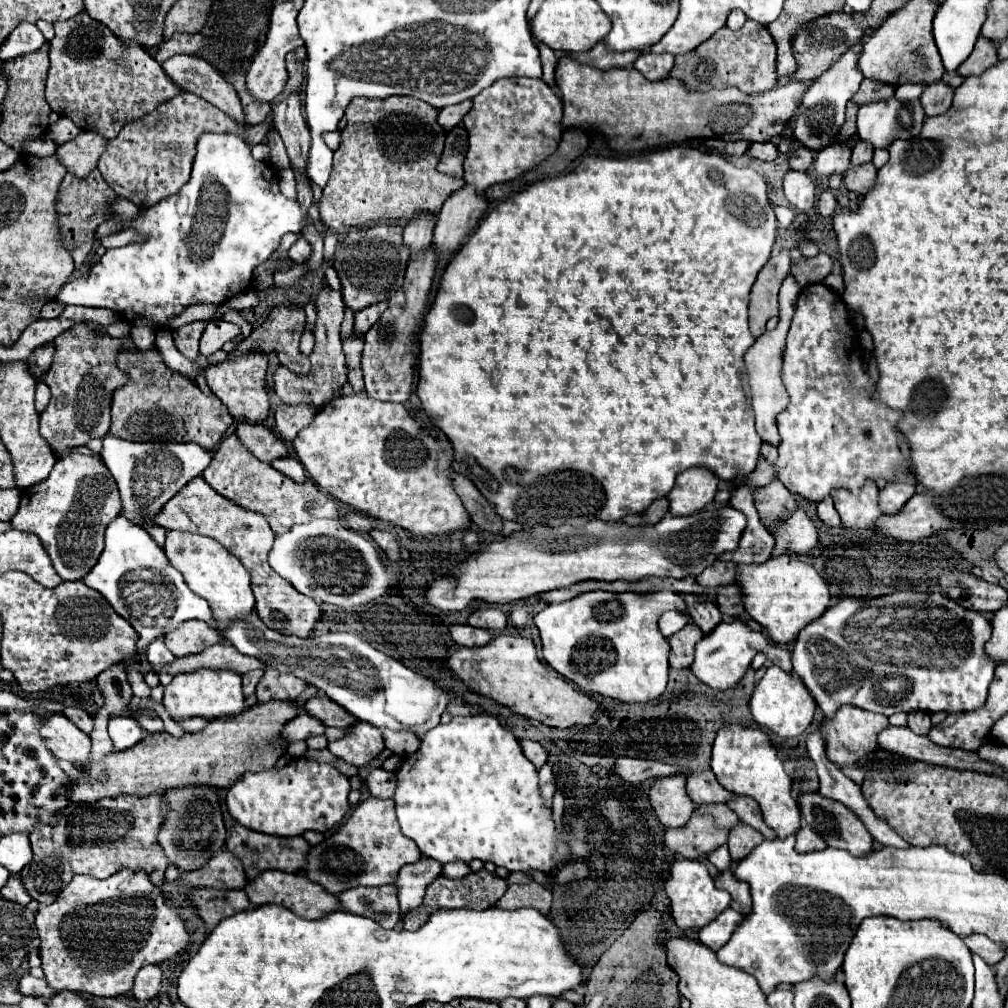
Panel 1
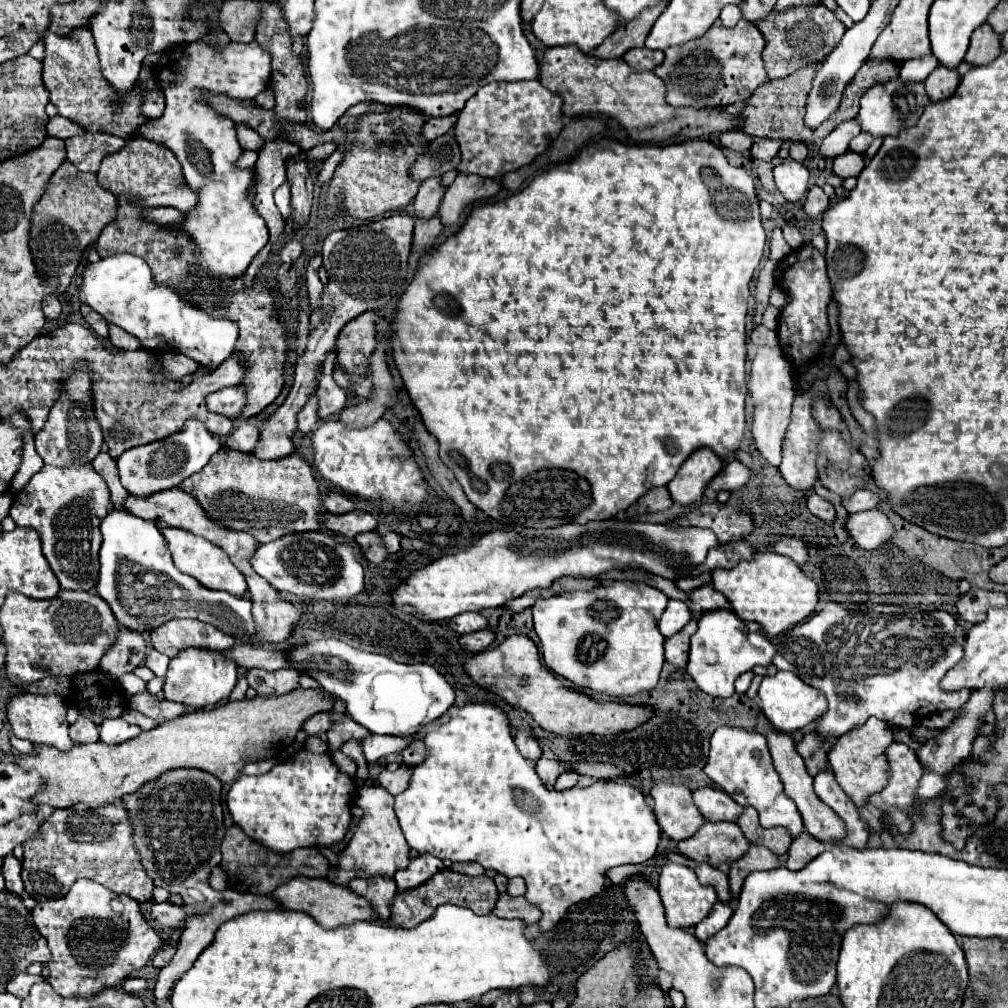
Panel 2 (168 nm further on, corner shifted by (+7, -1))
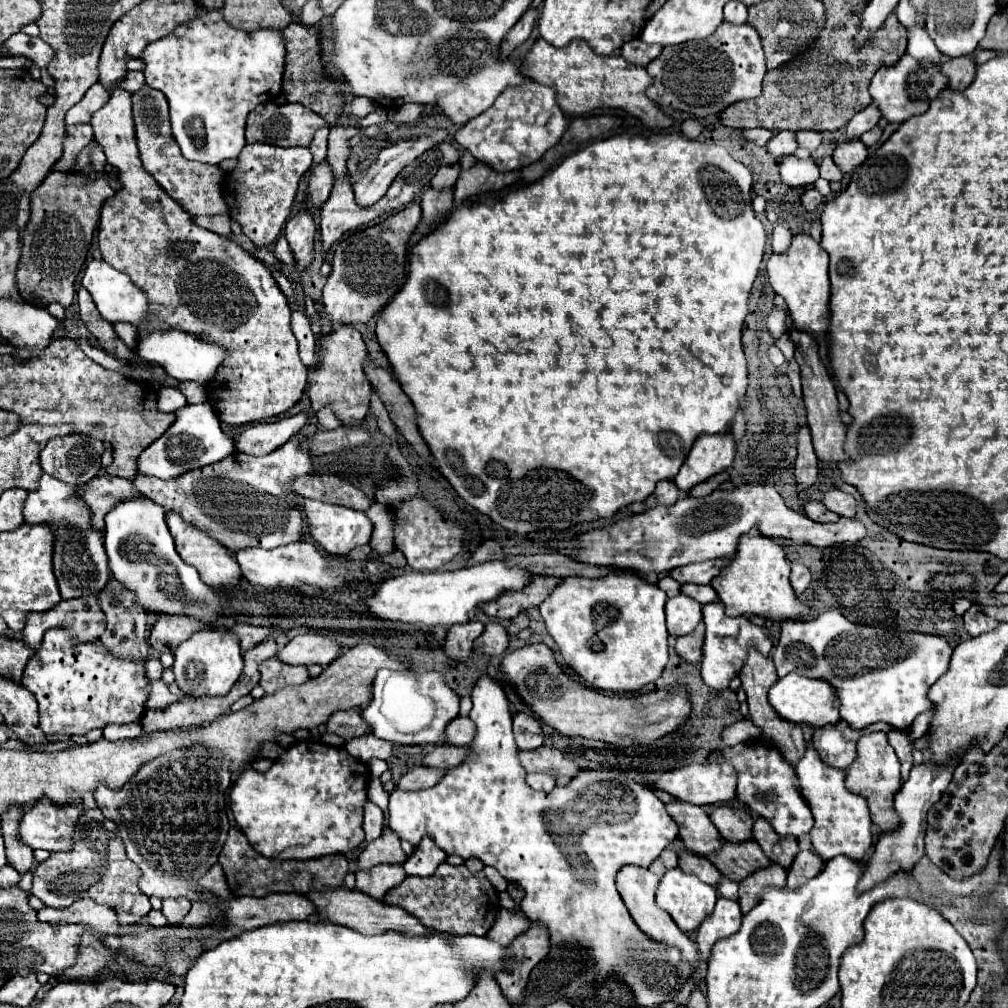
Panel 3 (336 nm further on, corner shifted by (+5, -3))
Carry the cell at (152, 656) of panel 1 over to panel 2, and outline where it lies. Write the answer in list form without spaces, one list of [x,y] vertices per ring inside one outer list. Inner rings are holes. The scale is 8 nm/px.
[[[152,648],[152,650],[148,652],[144,664],[146,664],[156,676],[164,678],[164,676],[166,676],[166,668],[168,668],[168,664],[170,664],[170,658],[168,658],[166,654],[162,654],[162,652],[158,652],[158,650]]]

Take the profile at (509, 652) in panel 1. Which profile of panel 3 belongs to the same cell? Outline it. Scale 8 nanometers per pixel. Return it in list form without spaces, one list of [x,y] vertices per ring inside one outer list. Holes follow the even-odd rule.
[[[530,644],[506,654],[502,672],[504,678],[516,686],[518,694],[532,708],[532,712],[536,712],[542,722],[564,736],[578,734],[582,738],[602,740],[624,748],[648,746],[658,738],[676,732],[682,722],[688,720],[692,710],[688,690],[678,684],[630,698],[616,694],[608,696],[600,694],[598,690],[590,690],[562,670],[554,658],[554,652],[546,644]]]

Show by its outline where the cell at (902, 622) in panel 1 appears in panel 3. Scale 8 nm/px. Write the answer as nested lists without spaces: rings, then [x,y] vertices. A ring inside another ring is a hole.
[[[826,610],[814,620],[784,620],[780,642],[770,656],[780,678],[788,672],[798,672],[808,678],[826,680],[842,702],[842,720],[856,730],[874,722],[908,730],[916,714],[932,708],[926,694],[938,676],[946,672],[952,648],[944,636],[858,626],[846,620],[838,610]]]

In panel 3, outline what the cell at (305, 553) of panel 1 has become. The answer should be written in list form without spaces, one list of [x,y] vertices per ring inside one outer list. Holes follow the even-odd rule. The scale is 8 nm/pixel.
[[[292,542],[286,546],[278,546],[272,550],[264,550],[264,548],[244,548],[236,552],[236,560],[240,564],[242,576],[252,582],[252,584],[260,584],[264,588],[292,588],[298,584],[310,584],[310,586],[318,586],[322,590],[338,590],[344,586],[344,578],[340,578],[334,570],[330,570],[328,558],[324,558],[318,548],[310,542]]]

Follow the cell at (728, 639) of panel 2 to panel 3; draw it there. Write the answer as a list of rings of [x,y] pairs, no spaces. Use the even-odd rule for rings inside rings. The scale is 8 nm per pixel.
[[[722,602],[704,604],[704,624],[706,624],[706,638],[704,638],[704,656],[702,656],[702,680],[706,686],[714,690],[724,690],[730,686],[732,678],[738,676],[742,664],[746,662],[748,646],[754,646],[764,656],[770,654],[772,642],[764,636],[760,626],[754,626],[746,616],[730,618],[724,614]]]

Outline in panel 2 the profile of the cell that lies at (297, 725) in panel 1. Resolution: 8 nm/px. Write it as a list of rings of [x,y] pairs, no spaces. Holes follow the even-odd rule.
[[[318,712],[318,714],[310,716],[310,718],[302,724],[302,730],[304,730],[308,736],[320,736],[320,734],[324,734],[328,728],[330,728],[330,714],[328,714],[328,712]]]

